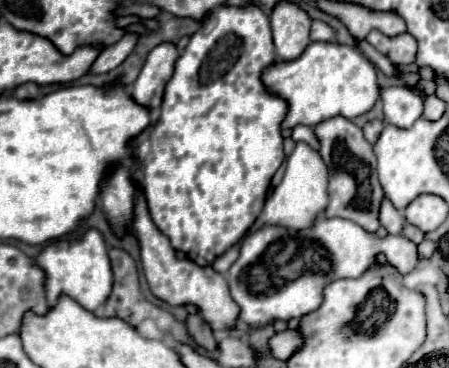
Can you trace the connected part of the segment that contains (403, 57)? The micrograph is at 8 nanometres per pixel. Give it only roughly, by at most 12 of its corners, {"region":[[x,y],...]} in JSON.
{"region":[[374,29],[366,41],[396,65],[412,63],[416,39],[408,31],[386,37]]}

